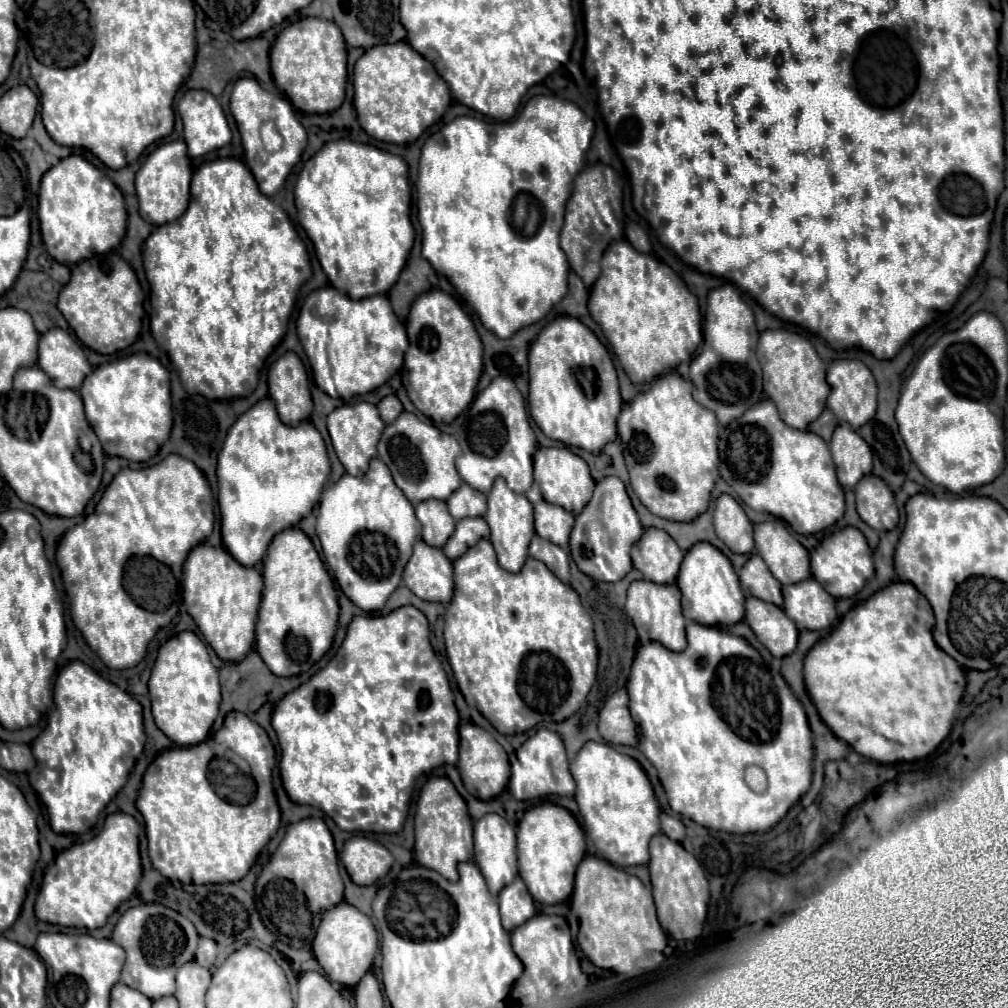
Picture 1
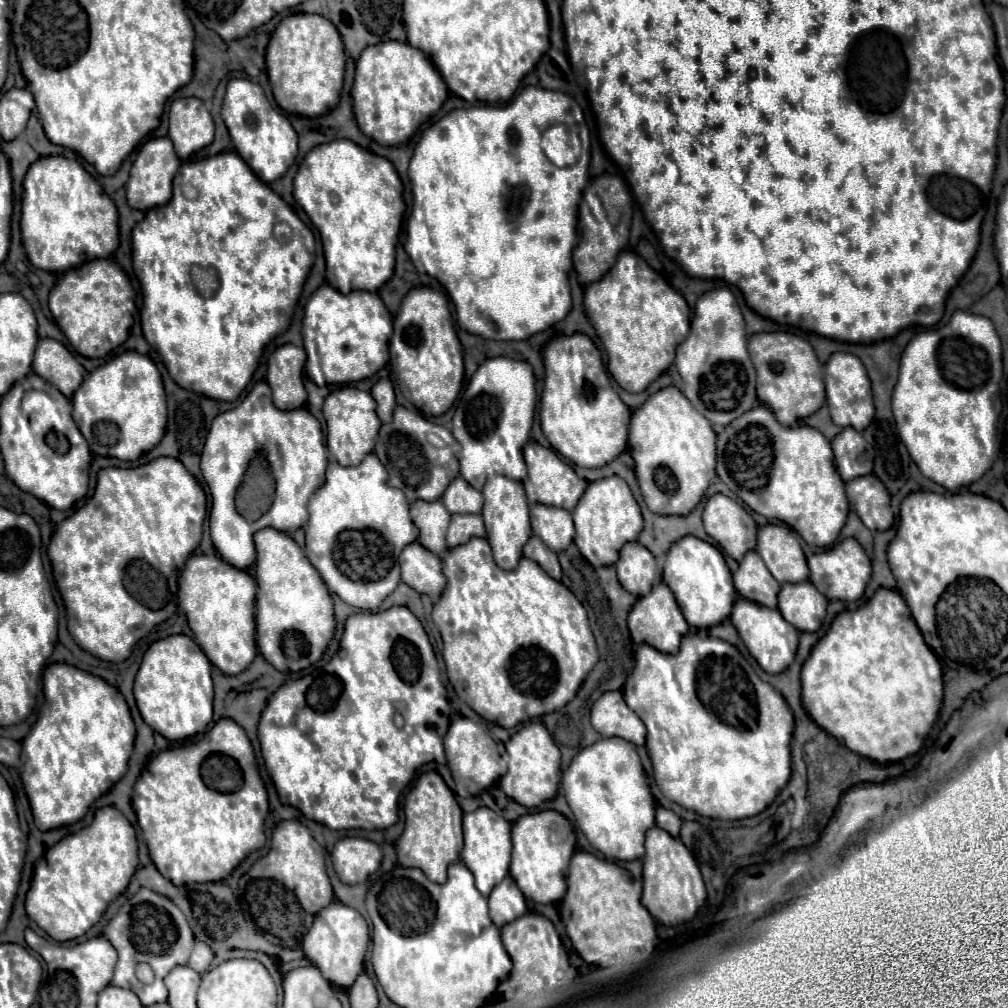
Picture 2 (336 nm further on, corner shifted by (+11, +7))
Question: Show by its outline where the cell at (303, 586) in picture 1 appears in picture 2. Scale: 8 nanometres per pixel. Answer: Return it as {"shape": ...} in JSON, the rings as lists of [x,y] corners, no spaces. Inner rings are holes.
{"shape":[[[263,528],[255,534],[255,547],[255,579],[259,586],[255,626],[259,652],[281,672],[305,670],[323,656],[333,638],[333,598],[319,572],[289,534],[275,528]]]}

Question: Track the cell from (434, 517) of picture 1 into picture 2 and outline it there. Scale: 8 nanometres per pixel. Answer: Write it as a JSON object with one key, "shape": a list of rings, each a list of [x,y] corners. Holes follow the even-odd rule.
{"shape":[[[441,500],[413,502],[411,520],[419,528],[419,544],[423,544],[433,554],[443,554],[447,550],[445,534],[449,528],[451,514],[447,512],[447,508],[443,508]]]}

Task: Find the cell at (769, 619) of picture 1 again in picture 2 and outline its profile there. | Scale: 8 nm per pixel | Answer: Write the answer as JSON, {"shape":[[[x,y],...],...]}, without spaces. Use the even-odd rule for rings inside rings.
{"shape":[[[737,598],[733,604],[733,612],[731,612],[731,624],[737,628],[749,654],[757,660],[757,664],[765,672],[781,674],[783,670],[787,670],[787,666],[793,664],[797,644],[799,644],[799,630],[795,626],[787,624],[787,620],[783,620],[779,610],[771,610],[767,606],[755,604],[751,600]]]}

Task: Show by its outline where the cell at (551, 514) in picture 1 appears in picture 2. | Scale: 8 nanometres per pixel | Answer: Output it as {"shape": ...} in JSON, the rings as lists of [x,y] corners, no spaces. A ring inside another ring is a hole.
{"shape":[[[543,504],[531,506],[531,528],[533,534],[539,536],[553,552],[567,550],[575,536],[571,512]]]}

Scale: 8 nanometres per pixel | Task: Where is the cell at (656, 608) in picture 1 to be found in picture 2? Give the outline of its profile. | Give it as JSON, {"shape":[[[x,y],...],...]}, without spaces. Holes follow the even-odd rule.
{"shape":[[[663,582],[653,586],[653,590],[647,596],[641,596],[637,600],[637,604],[629,612],[627,624],[629,624],[629,632],[631,632],[633,642],[649,644],[649,646],[653,646],[653,648],[657,648],[659,652],[665,652],[665,654],[679,652],[681,638],[685,634],[689,634],[689,630],[691,630],[689,624],[683,620],[683,614],[679,612],[679,606],[675,602],[673,592]]]}

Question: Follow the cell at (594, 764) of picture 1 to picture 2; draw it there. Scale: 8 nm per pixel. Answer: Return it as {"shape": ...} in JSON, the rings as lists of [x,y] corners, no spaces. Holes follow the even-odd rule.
{"shape":[[[603,738],[583,748],[563,772],[561,788],[579,830],[595,850],[617,862],[643,858],[645,832],[655,824],[655,798],[633,744],[623,738]]]}

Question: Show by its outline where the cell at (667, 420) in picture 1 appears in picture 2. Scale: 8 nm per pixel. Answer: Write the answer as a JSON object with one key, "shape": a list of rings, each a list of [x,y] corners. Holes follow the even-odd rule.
{"shape":[[[667,386],[633,412],[629,426],[629,452],[635,460],[635,474],[641,494],[655,514],[689,514],[703,498],[711,478],[715,476],[715,432],[711,422],[693,408],[679,388]]]}

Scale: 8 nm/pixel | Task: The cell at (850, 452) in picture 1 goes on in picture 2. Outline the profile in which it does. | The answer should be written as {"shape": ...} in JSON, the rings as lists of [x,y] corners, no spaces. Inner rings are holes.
{"shape":[[[855,428],[841,430],[831,442],[835,454],[835,466],[845,482],[871,474],[873,470],[873,452],[867,446],[867,440],[855,432]]]}

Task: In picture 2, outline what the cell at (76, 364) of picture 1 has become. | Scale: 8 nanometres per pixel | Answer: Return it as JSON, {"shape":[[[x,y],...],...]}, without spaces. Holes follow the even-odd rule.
{"shape":[[[53,338],[39,340],[33,372],[59,388],[59,392],[67,398],[73,396],[85,376],[85,368],[75,360],[75,356]]]}

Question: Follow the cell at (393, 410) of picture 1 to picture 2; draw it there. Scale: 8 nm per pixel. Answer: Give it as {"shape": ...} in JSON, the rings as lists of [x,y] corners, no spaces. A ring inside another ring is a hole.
{"shape":[[[379,380],[373,390],[371,396],[377,402],[377,416],[381,418],[381,422],[391,422],[393,410],[395,410],[395,392],[389,380]]]}

